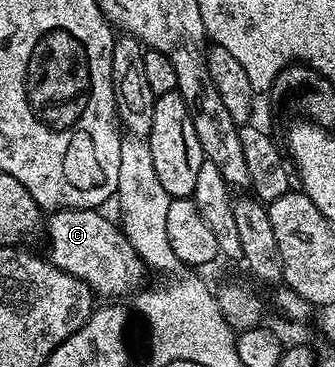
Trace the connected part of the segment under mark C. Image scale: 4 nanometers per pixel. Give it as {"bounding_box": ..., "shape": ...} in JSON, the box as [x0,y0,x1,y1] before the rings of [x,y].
{"bounding_box":[47,209,145,296],"shape":[[[60,209],[50,212],[47,223],[47,247],[51,250],[49,261],[55,267],[67,271],[73,277],[85,281],[96,296],[103,295],[127,295],[138,292],[144,286],[143,271],[145,264],[135,251],[135,246],[127,240],[118,226],[115,227],[103,216],[104,212],[99,209],[89,211],[73,211],[70,209]]]}

